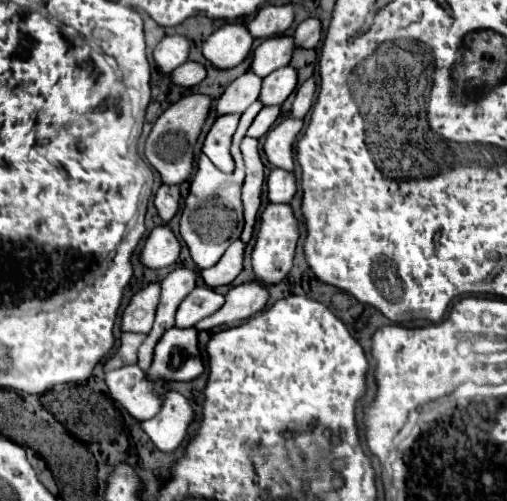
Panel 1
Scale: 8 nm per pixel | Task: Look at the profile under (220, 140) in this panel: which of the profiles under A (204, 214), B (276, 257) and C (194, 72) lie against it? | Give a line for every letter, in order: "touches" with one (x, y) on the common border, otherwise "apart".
A: touches (208, 159)
B: apart
C: apart

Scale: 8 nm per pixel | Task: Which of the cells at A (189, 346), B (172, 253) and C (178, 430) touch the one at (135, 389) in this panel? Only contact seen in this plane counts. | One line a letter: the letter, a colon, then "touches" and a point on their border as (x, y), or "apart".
A: touches (151, 379)
B: apart
C: touches (157, 411)

